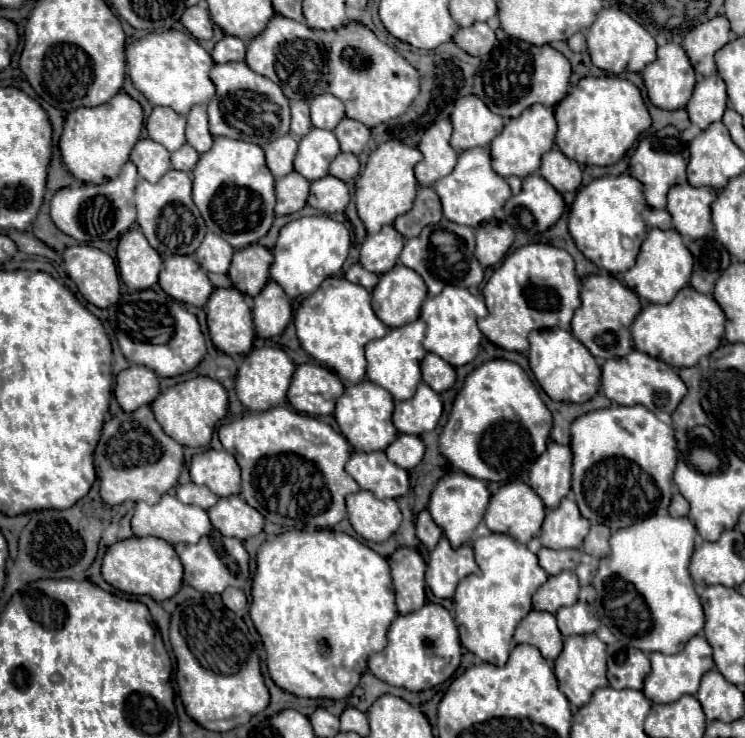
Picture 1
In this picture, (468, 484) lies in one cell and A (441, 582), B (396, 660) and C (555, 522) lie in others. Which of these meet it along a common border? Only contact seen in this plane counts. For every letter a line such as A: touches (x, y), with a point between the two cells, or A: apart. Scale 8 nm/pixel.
A: touches (452, 544)
B: apart
C: apart

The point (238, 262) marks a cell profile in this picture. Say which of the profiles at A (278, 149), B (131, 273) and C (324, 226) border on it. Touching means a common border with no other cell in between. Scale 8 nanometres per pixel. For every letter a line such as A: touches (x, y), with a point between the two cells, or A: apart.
A: apart
B: apart
C: touches (271, 263)

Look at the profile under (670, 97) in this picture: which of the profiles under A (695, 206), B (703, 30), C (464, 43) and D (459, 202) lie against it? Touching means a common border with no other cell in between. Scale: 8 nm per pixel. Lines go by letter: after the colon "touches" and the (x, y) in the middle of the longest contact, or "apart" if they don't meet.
A: apart
B: touches (688, 57)
C: apart
D: apart

